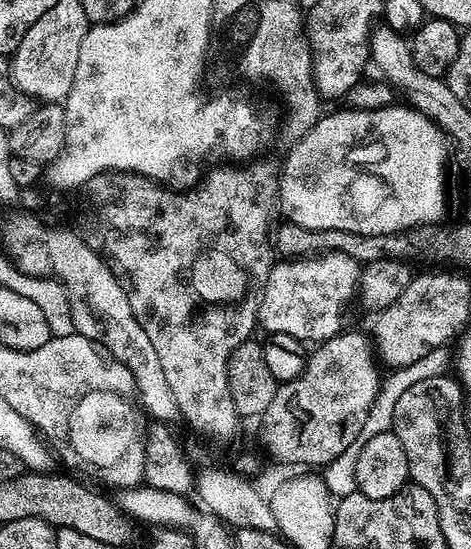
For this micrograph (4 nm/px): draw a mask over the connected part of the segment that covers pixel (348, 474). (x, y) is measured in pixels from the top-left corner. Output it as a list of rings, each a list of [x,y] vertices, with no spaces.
[[[447,348],[435,349],[434,351],[430,351],[430,355],[422,355],[422,359],[418,359],[415,363],[410,363],[410,367],[391,370],[391,372],[381,380],[378,395],[374,399],[374,403],[370,403],[370,411],[366,415],[366,423],[362,423],[360,440],[350,443],[350,447],[346,447],[346,451],[342,451],[342,455],[338,455],[338,459],[334,459],[329,465],[323,466],[322,476],[333,498],[339,499],[357,492],[356,468],[358,467],[358,455],[362,451],[364,442],[374,439],[374,435],[382,435],[392,429],[394,406],[397,405],[398,399],[402,399],[402,394],[410,387],[414,387],[414,383],[422,383],[422,379],[441,376],[441,374],[447,370],[444,369],[447,365],[449,368],[449,350]]]

